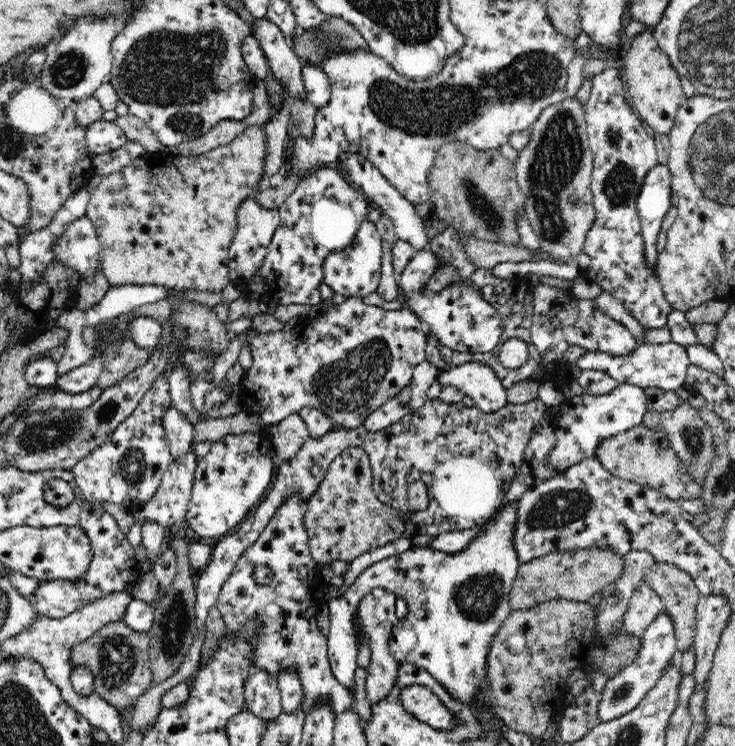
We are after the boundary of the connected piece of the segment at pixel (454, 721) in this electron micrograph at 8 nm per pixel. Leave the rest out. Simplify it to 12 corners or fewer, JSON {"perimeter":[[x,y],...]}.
{"perimeter":[[425,686],[402,690],[406,710],[436,730],[462,728],[460,717]]}

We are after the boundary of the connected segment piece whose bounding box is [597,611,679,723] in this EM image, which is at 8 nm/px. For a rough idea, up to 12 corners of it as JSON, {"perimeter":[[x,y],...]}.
{"perimeter":[[665,611],[646,628],[635,659],[609,677],[600,723],[633,712],[679,656]]}

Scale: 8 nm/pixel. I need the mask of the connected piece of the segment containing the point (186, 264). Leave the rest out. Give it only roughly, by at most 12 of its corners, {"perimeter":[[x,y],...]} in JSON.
{"perimeter":[[262,126],[133,158],[85,215],[112,287],[220,292]]}

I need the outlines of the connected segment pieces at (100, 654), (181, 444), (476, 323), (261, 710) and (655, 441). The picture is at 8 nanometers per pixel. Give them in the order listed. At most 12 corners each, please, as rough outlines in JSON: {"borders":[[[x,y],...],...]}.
{"borders":[[[118,620],[74,648],[116,708],[154,684],[147,633]],[[176,408],[164,414],[173,461],[195,448],[195,425]],[[417,251],[398,277],[427,336],[490,353],[504,323],[472,281],[426,286],[442,261]],[[252,668],[243,682],[246,710],[282,714],[277,679]],[[642,424],[600,442],[612,476],[674,501],[698,498],[663,430]]]}

